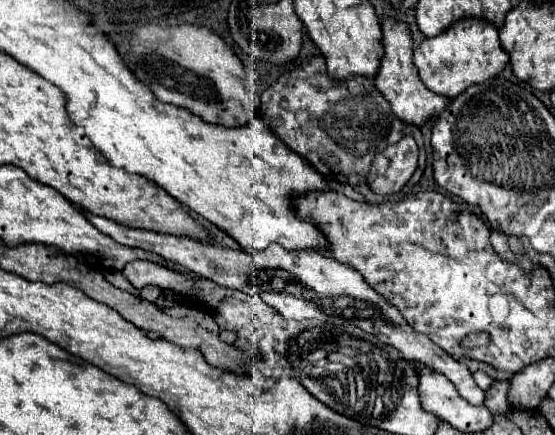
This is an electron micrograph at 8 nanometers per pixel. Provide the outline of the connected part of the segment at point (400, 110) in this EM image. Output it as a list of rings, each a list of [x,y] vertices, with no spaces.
[[[384,17],[380,21],[380,27],[382,27],[382,47],[384,47],[384,55],[380,57],[380,69],[374,77],[374,83],[376,83],[376,89],[390,101],[394,113],[404,121],[404,123],[410,123],[410,125],[424,125],[428,119],[432,117],[438,117],[442,113],[442,109],[446,107],[446,103],[450,99],[430,91],[418,77],[418,69],[414,67],[412,63],[412,31],[408,27],[408,23],[402,23],[402,21],[396,21],[392,17]]]

